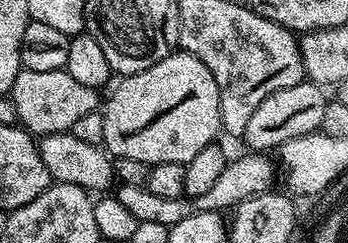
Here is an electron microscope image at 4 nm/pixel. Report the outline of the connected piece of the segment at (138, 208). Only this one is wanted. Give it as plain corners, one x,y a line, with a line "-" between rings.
246,152
243,158
231,157
220,176
213,181
212,188
208,192
200,194
195,198
183,196
176,200
168,200
161,196
155,196
148,192
145,186
136,184
121,184
117,187
116,196
132,216
136,216
138,223
164,224
171,227
180,224
187,216
192,216
198,210
217,210
219,212
233,211
238,203
248,200
257,194
267,193
269,184
276,178
276,166
269,162
267,155
262,152

